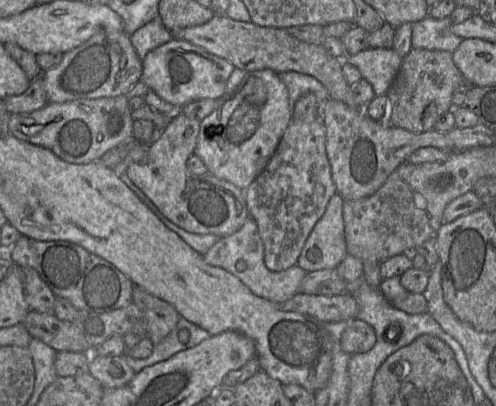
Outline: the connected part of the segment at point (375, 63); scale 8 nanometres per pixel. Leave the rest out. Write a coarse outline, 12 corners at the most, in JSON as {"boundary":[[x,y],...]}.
{"boundary":[[366,48],[345,55],[368,81],[385,95],[400,69],[393,48]]}

